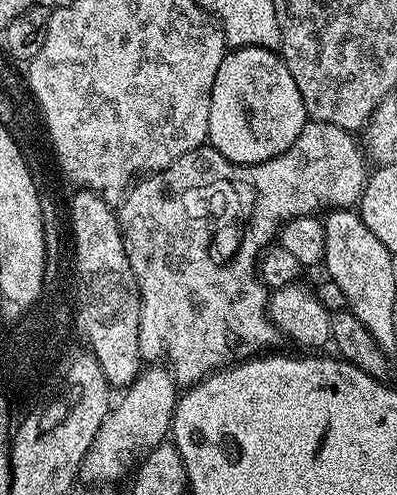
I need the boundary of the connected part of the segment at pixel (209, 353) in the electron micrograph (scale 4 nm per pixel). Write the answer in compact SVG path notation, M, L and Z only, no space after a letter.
M309 120L306 121L301 135L295 140L295 144L291 144L285 154L275 156L266 162L251 164L250 166L235 164L231 160L227 160L227 156L223 156L214 146L206 144L194 150L188 150L186 154L179 156L167 168L152 171L136 179L130 185L119 206L119 221L127 258L130 260L135 284L138 286L138 295L141 297L138 326L139 352L146 363L161 364L166 362L167 369L173 375L173 381L177 383L178 387L188 388L196 386L197 383L202 382L217 370L223 370L227 366L243 362L250 356L260 355L272 347L269 345L272 344L275 334L267 317L267 288L258 277L261 256L278 237L282 225L291 219L308 218L316 215L320 206L325 206L324 208L353 208L360 203L361 194L365 190L365 182L371 173L371 166L367 161L362 143L358 139L356 142L353 138L356 137L350 131L339 128L335 124Z

